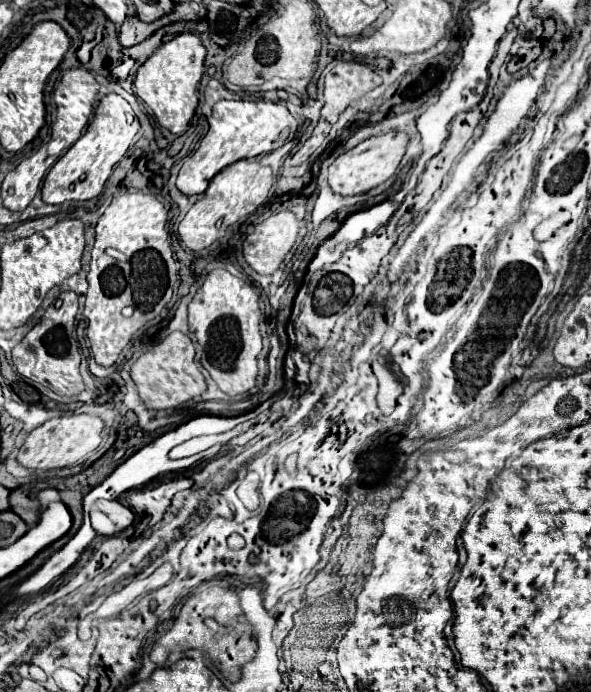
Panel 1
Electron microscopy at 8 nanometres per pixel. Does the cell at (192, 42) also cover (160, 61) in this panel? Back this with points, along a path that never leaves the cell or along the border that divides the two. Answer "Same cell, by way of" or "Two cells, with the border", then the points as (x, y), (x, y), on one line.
Same cell, by way of (178, 57)

